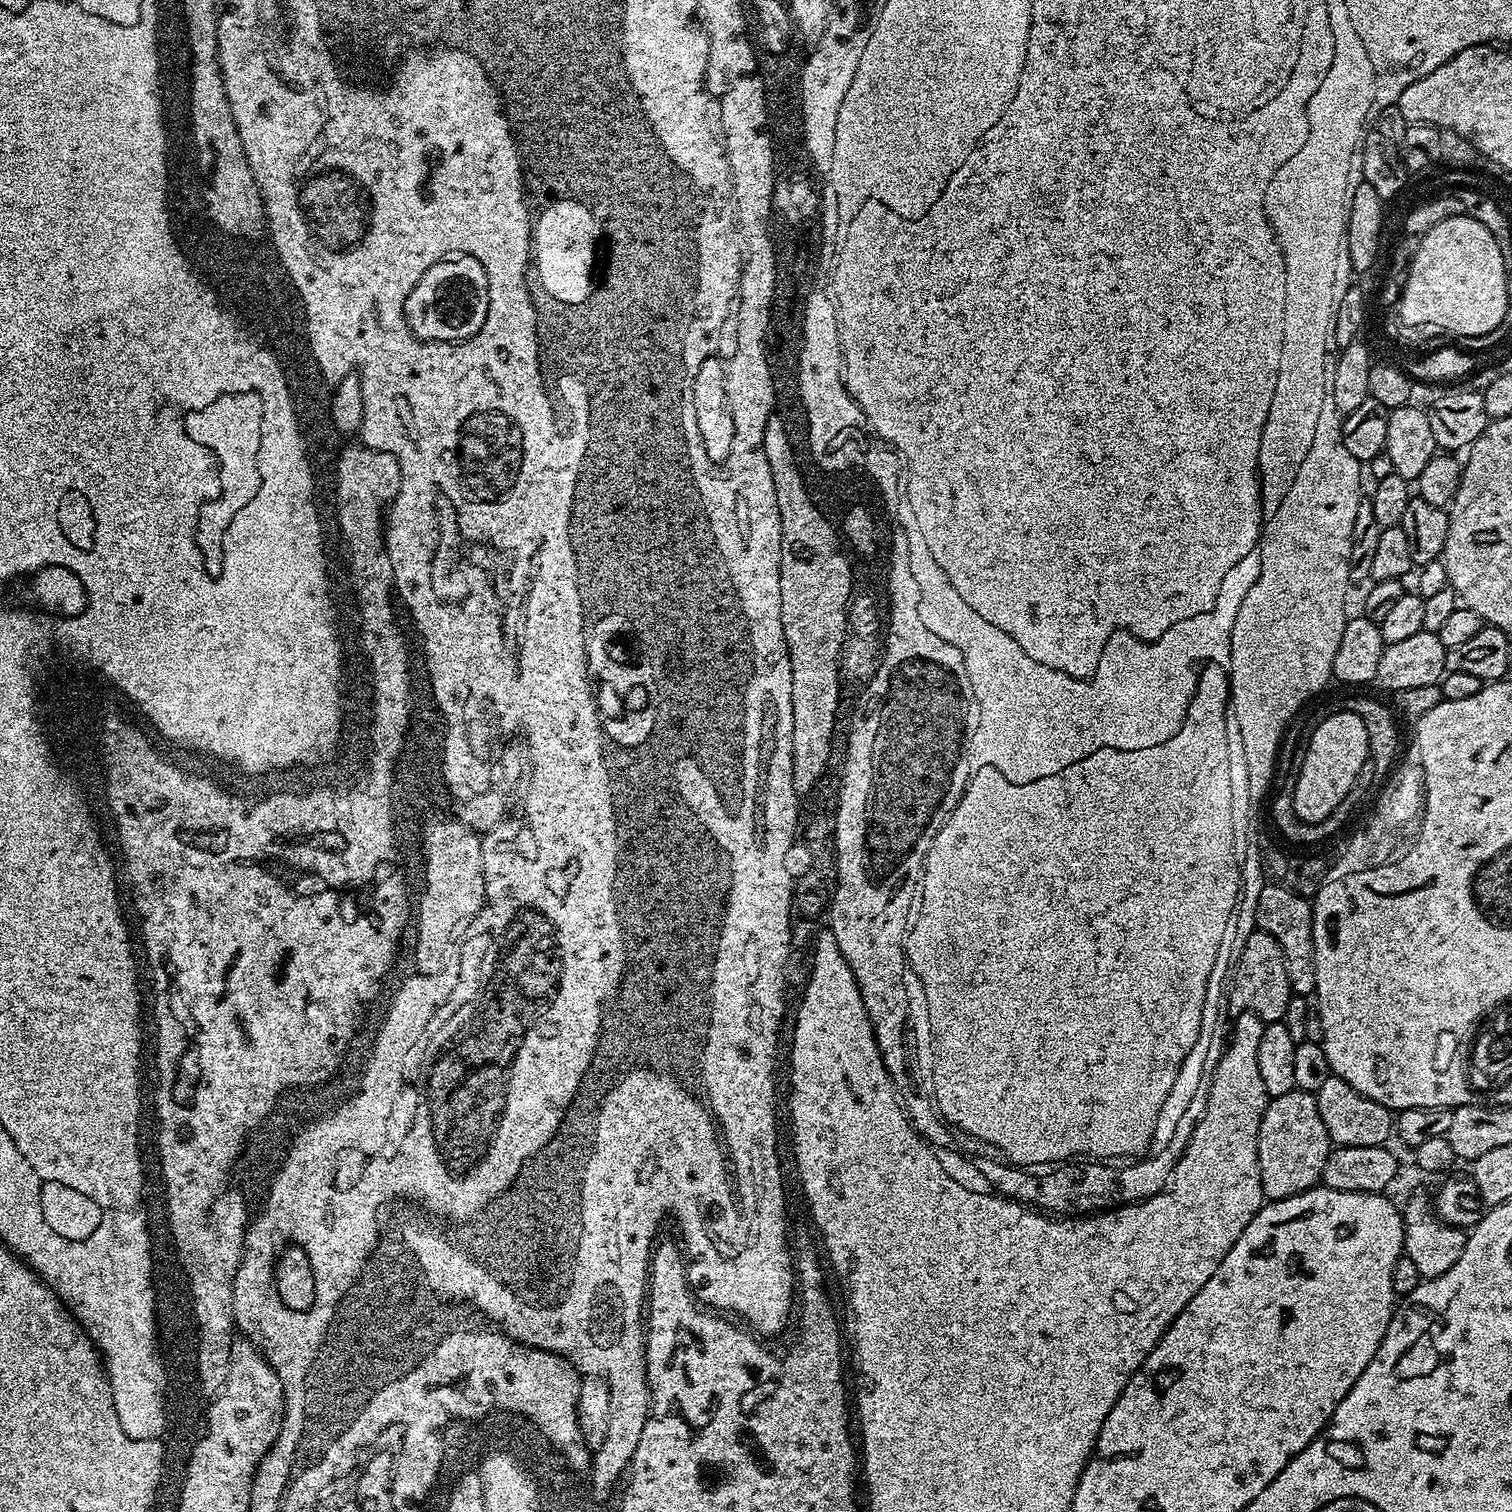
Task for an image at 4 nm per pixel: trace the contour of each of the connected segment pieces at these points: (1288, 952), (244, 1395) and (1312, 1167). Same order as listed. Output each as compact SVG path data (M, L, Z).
M1268 882L1256 896L1256 924L1259 931L1270 934L1284 955L1288 985L1297 997L1311 997L1316 990L1316 971L1312 957L1312 904L1296 892Z
M233 1339L230 1354L232 1360L231 1379L227 1381L228 1392L224 1392L224 1400L216 1404L216 1416L212 1416L212 1444L204 1444L202 1448L202 1484L248 1484L252 1488L258 1463L272 1448L280 1432L285 1410L284 1391L276 1371L248 1340Z
M1299 1090L1269 1099L1256 1135L1256 1145L1262 1190L1269 1201L1285 1200L1307 1188L1317 1187L1324 1175L1328 1154L1334 1147L1328 1139L1326 1126L1322 1126L1315 1095Z

